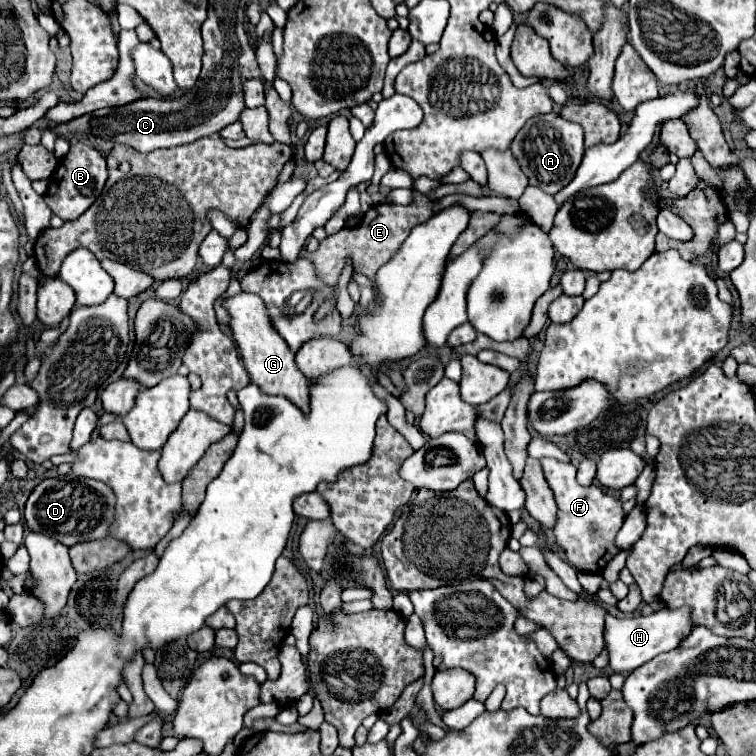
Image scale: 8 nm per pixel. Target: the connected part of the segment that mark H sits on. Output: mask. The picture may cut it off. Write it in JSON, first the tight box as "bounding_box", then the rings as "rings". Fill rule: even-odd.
{"bounding_box":[605,607,693,673],"rings":[[[679,607],[679,609],[661,609],[651,615],[635,615],[617,619],[613,615],[605,617],[605,643],[609,649],[609,667],[617,673],[631,673],[643,663],[651,661],[659,653],[671,651],[679,647],[679,643],[689,637],[693,631],[693,619],[691,619],[691,607]]]}

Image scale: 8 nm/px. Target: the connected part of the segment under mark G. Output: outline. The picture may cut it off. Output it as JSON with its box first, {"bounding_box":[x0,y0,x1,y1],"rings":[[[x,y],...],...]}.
{"bounding_box":[223,291,309,411],"rings":[[[241,291],[239,295],[227,297],[223,301],[223,307],[227,309],[231,321],[229,327],[233,331],[233,339],[239,347],[241,359],[245,363],[245,369],[249,371],[249,377],[255,385],[259,385],[265,393],[283,393],[289,397],[289,401],[295,401],[303,411],[309,409],[309,381],[295,365],[295,353],[289,349],[285,339],[275,331],[273,321],[269,317],[269,311],[263,303],[263,299],[255,293]]]}

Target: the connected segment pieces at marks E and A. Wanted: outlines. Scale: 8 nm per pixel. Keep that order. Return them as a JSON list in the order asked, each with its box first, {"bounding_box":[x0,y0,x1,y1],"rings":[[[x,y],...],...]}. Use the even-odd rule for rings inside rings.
[{"bounding_box":[303,191,433,285],"rings":[[[415,191],[415,201],[411,205],[407,205],[407,207],[393,205],[393,203],[373,205],[371,211],[367,211],[363,215],[363,219],[359,221],[357,227],[353,227],[353,229],[341,229],[339,233],[325,237],[319,243],[319,249],[315,253],[309,253],[305,249],[303,257],[309,257],[315,263],[319,279],[327,281],[329,285],[337,285],[337,279],[339,279],[339,275],[341,275],[341,271],[345,267],[345,259],[347,257],[353,257],[355,271],[359,271],[359,273],[367,275],[369,279],[373,279],[375,273],[377,273],[377,269],[395,255],[395,251],[407,239],[409,231],[415,225],[419,225],[421,221],[427,221],[433,215],[431,207],[433,207],[433,201],[429,201],[427,195],[417,193],[417,191]]]},{"bounding_box":[511,113,583,195],"rings":[[[557,113],[543,117],[533,117],[523,125],[517,137],[511,143],[511,151],[519,161],[523,173],[529,177],[529,185],[543,189],[549,195],[559,193],[575,177],[577,167],[583,157],[583,129],[577,123],[571,123]]]}]

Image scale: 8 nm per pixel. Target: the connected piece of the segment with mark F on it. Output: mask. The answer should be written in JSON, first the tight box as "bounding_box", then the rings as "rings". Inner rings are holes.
{"bounding_box":[541,459,625,573],"rings":[[[541,459],[541,465],[547,483],[555,493],[555,501],[559,509],[557,521],[553,525],[557,545],[563,547],[569,563],[577,571],[601,573],[607,567],[607,563],[619,553],[619,549],[615,547],[615,535],[625,521],[625,513],[621,507],[623,503],[613,495],[607,495],[599,485],[589,485],[589,487],[579,485],[575,479],[575,467],[571,463]],[[593,527],[597,527],[597,531],[593,531]]]}

